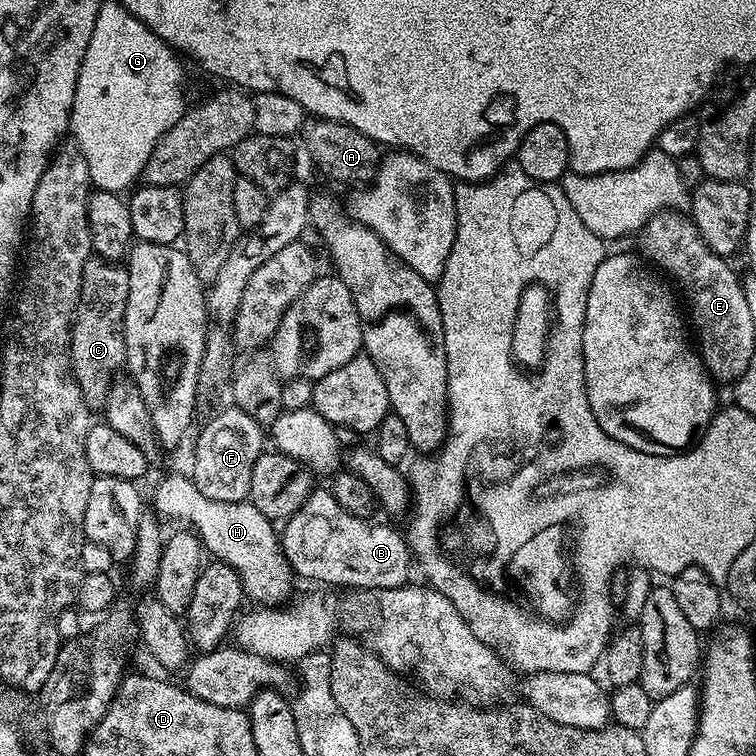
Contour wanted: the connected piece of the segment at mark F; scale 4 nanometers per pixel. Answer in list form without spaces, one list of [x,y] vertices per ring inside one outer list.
[[[227,406],[196,436],[196,453],[192,456],[190,478],[214,502],[247,500],[254,474],[254,462],[266,450],[265,429],[241,408]]]

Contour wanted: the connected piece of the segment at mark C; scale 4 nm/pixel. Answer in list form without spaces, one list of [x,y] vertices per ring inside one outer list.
[[[90,258],[82,270],[82,290],[80,301],[76,307],[76,319],[72,321],[72,373],[76,376],[84,397],[89,405],[96,406],[108,396],[108,387],[113,382],[119,368],[125,367],[128,351],[124,337],[124,319],[126,318],[126,302],[130,294],[130,278],[128,269],[123,263],[99,258]]]

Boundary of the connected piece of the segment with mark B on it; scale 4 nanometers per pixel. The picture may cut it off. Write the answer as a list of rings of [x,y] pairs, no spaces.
[[[313,489],[310,498],[283,523],[280,537],[284,557],[297,577],[322,582],[324,586],[334,584],[353,590],[403,587],[412,567],[405,535],[384,524],[368,523],[342,509],[329,489]]]

